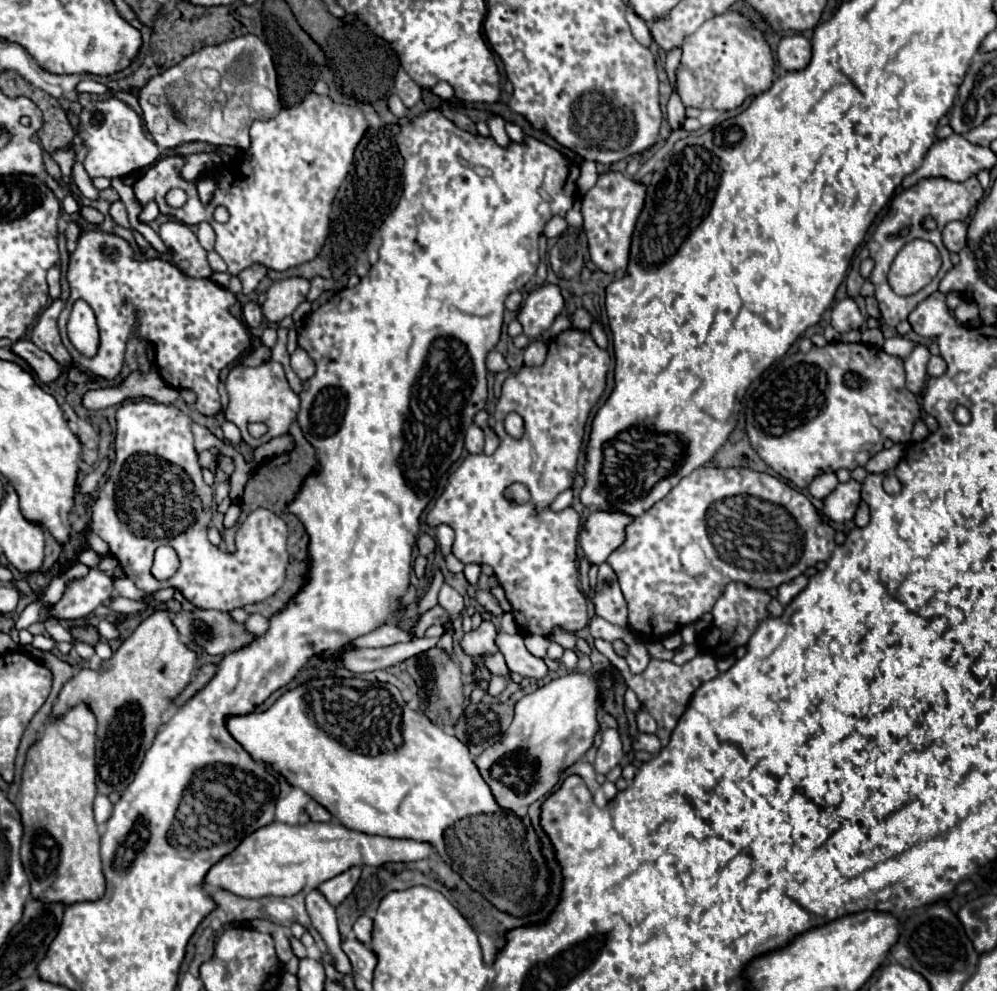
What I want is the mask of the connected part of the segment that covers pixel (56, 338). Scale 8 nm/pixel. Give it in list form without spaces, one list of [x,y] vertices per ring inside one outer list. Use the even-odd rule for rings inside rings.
[[[56,299],[52,301],[42,315],[38,317],[38,323],[34,325],[30,339],[34,341],[34,345],[38,345],[42,351],[46,351],[48,355],[52,355],[54,361],[58,361],[62,367],[68,367],[72,363],[70,353],[66,351],[66,347],[60,341],[60,333],[58,333],[58,315],[64,309],[64,301]]]

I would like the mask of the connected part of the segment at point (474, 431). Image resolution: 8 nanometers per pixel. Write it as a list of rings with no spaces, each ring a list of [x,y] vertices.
[[[472,425],[466,433],[466,449],[468,453],[482,453],[484,449],[484,433],[478,425]]]

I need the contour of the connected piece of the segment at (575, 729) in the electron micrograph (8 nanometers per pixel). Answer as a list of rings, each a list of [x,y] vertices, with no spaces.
[[[586,673],[552,679],[534,693],[524,695],[516,703],[514,721],[504,737],[474,759],[496,803],[522,817],[530,803],[548,795],[560,781],[560,775],[592,747],[600,727],[596,719],[598,707],[598,681]]]

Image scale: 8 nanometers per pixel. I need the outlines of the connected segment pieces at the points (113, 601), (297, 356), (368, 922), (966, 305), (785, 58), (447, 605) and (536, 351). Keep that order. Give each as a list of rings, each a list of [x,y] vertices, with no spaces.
[[[110,597],[104,605],[110,607],[112,611],[124,613],[124,615],[130,615],[130,613],[138,613],[138,611],[148,609],[148,603],[146,601],[132,601],[132,599],[126,599],[126,597]]]
[[[296,349],[296,353],[292,355],[292,369],[294,369],[294,373],[302,379],[302,381],[306,381],[306,379],[310,379],[312,375],[314,375],[314,371],[316,371],[316,365],[314,365],[314,361],[310,361],[310,355],[304,351],[304,349]]]
[[[360,917],[356,923],[354,923],[354,935],[360,943],[364,943],[366,947],[370,947],[370,941],[372,941],[372,919],[370,917]]]
[[[964,301],[955,309],[956,320],[963,324],[979,317],[979,308],[974,301]]]
[[[786,35],[780,39],[776,55],[778,55],[778,63],[782,69],[800,71],[810,63],[812,45],[802,35]]]
[[[444,583],[442,585],[442,589],[440,589],[440,593],[438,593],[438,603],[450,613],[450,617],[454,619],[454,617],[458,617],[460,615],[460,611],[464,609],[464,601],[462,601],[462,595],[454,589],[454,587],[450,587],[448,583]]]
[[[534,339],[530,341],[530,345],[524,349],[524,363],[526,365],[542,365],[542,361],[546,359],[546,351],[548,351],[548,339]]]

